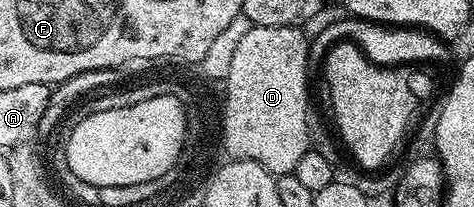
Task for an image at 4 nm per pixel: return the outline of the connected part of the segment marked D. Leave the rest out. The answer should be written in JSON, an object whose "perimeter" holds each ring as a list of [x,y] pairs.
{"perimeter":[[[252,26],[249,33],[245,33],[245,38],[237,44],[237,50],[233,53],[233,65],[229,65],[228,85],[231,90],[229,105],[227,109],[226,136],[227,144],[230,144],[233,150],[233,156],[236,159],[248,159],[257,165],[264,167],[270,175],[276,177],[281,175],[290,175],[297,169],[297,161],[305,157],[305,153],[312,146],[311,131],[307,128],[307,73],[309,66],[307,64],[307,48],[309,44],[308,36],[303,36],[304,28],[297,27],[256,27]]]}

